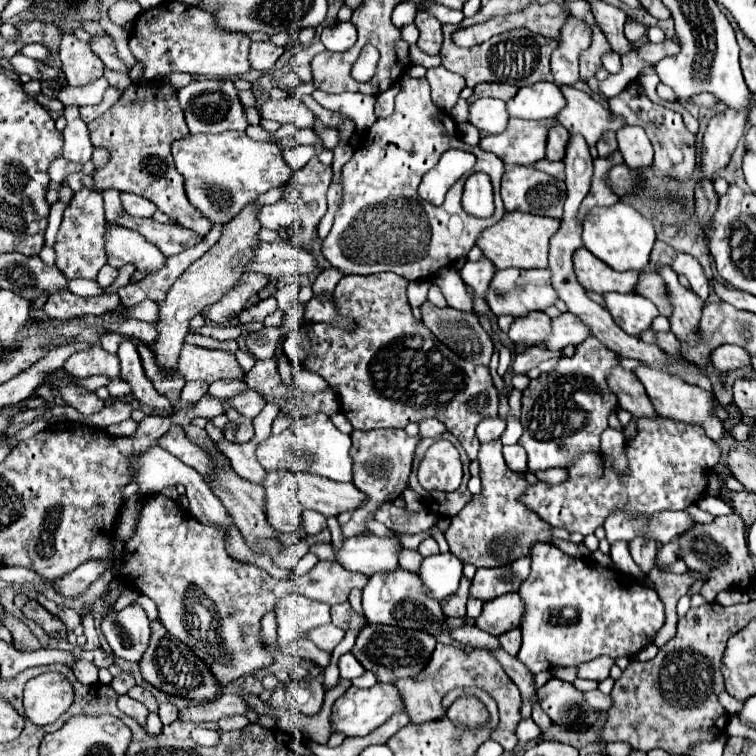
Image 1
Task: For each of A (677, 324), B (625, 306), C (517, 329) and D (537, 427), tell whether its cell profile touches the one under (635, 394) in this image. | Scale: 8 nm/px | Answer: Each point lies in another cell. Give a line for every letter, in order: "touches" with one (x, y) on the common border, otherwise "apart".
A: apart
B: apart
C: apart
D: touches (608, 386)

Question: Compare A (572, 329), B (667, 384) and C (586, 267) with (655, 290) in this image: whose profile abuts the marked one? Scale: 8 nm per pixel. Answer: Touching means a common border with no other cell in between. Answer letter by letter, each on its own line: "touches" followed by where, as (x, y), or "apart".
A: apart
B: apart
C: touches (636, 281)

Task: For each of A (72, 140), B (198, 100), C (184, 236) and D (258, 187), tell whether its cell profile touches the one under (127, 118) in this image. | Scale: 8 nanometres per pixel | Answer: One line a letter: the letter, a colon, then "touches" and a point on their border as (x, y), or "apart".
A: touches (90, 136)
B: touches (182, 111)
C: touches (189, 229)
D: touches (184, 181)

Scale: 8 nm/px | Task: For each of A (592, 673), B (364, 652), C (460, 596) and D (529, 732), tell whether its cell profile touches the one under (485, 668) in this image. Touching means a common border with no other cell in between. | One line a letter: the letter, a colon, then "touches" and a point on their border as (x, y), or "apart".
A: apart
B: touches (420, 670)
C: apart
D: touches (516, 730)

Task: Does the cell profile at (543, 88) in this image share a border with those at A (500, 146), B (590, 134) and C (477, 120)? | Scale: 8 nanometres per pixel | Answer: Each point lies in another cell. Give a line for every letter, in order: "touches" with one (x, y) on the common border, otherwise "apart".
A: touches (532, 119)
B: touches (564, 99)
C: touches (506, 109)

